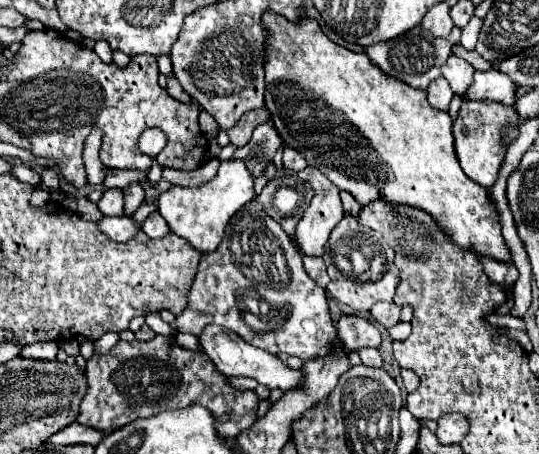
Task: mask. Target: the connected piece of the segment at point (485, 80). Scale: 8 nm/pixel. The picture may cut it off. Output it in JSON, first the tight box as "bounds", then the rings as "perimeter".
{"bounds":[461,68,517,106],"perimeter":[[[491,68],[489,72],[475,72],[473,84],[467,88],[467,92],[461,98],[463,100],[493,100],[493,102],[511,106],[515,104],[515,90],[517,86],[505,74]]]}

